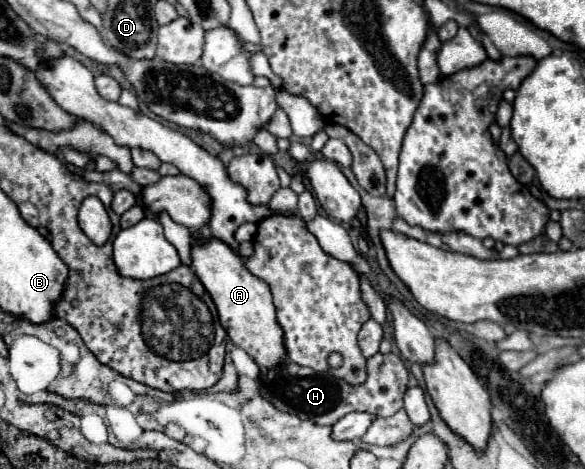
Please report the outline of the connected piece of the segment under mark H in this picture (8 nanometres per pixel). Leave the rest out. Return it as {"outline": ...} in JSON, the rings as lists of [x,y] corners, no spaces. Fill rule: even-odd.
{"outline":[[[377,353],[367,359],[367,381],[359,387],[351,387],[343,379],[335,379],[331,373],[317,373],[309,367],[295,365],[293,361],[281,361],[275,369],[263,369],[259,375],[259,395],[271,401],[283,413],[295,413],[297,417],[311,419],[319,425],[335,425],[341,417],[353,411],[369,411],[375,417],[391,417],[403,407],[403,393],[407,389],[409,373],[401,357],[389,353]]]}

